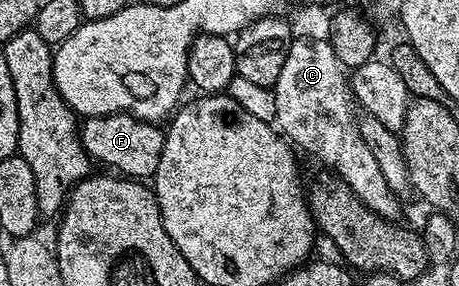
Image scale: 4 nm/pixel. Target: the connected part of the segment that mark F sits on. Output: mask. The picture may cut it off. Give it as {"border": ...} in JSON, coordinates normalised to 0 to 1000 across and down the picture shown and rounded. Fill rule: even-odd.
{"border":[[[240,395],[235,409],[192,409],[179,427],[181,507],[209,566],[227,563],[235,594],[288,626],[329,626],[351,570],[357,455],[344,434],[307,423],[288,395]]]}

